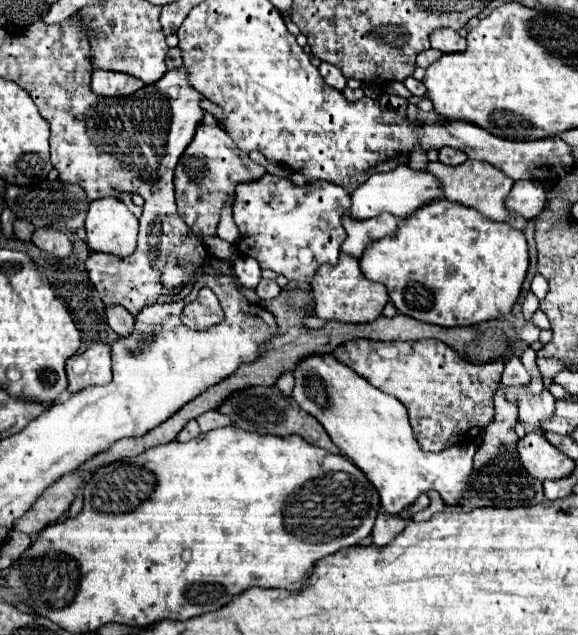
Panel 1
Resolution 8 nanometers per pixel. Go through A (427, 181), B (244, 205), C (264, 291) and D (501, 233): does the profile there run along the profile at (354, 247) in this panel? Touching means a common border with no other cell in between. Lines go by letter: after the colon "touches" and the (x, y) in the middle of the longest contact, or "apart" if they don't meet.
A: touches (373, 217)
B: touches (344, 230)
C: apart
D: touches (380, 239)

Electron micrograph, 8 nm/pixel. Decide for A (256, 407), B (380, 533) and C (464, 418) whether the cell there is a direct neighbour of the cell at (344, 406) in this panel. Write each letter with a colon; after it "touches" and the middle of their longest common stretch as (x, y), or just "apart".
A: touches (319, 423)
B: touches (392, 513)
C: touches (401, 403)

